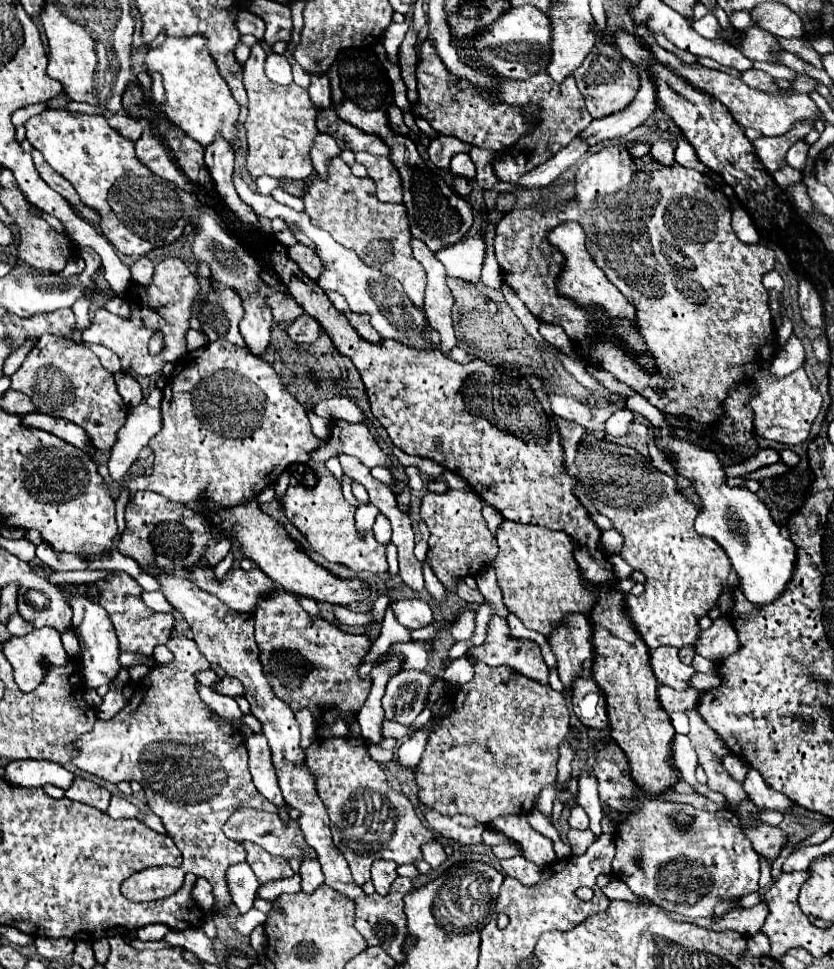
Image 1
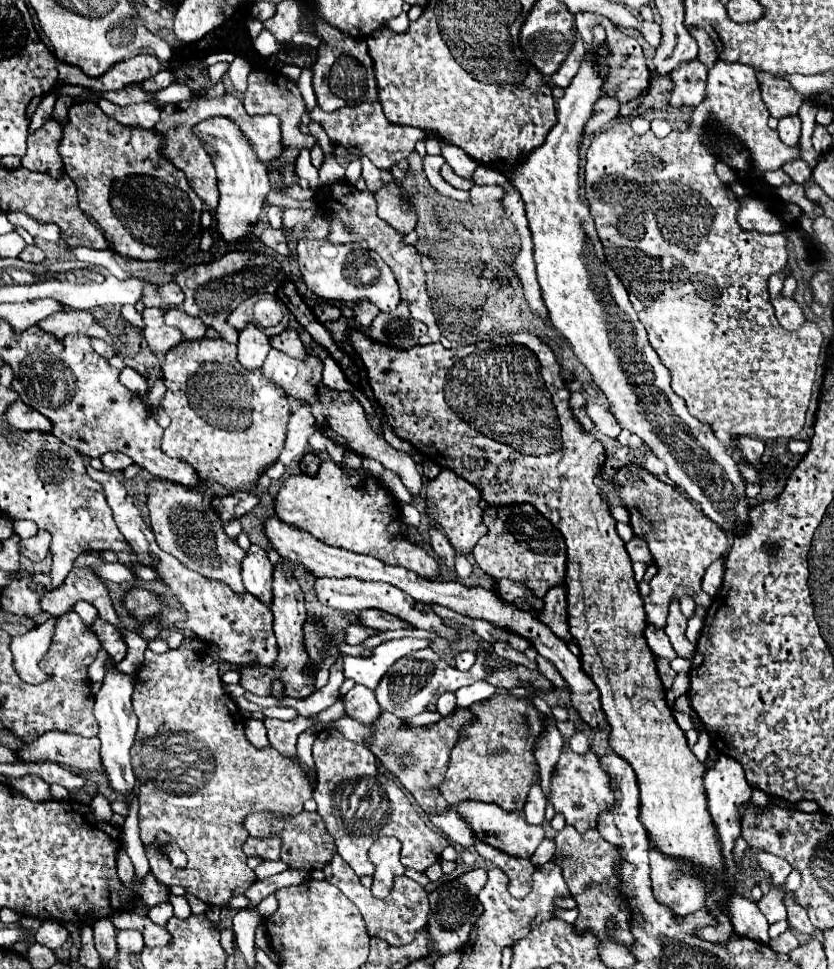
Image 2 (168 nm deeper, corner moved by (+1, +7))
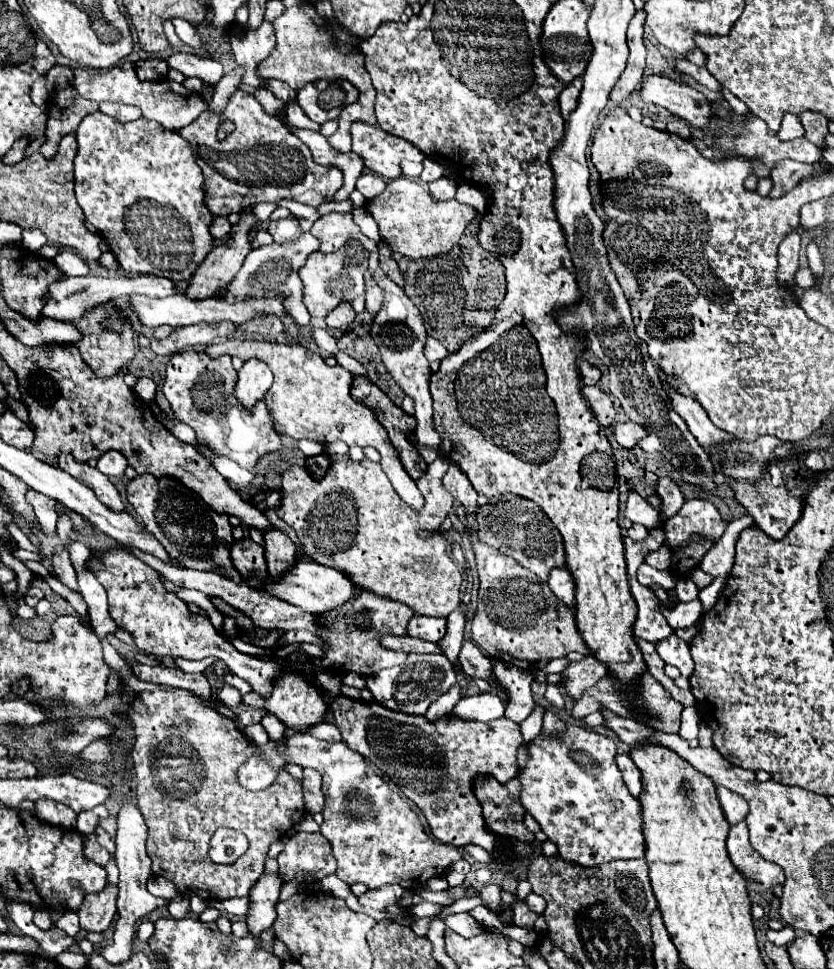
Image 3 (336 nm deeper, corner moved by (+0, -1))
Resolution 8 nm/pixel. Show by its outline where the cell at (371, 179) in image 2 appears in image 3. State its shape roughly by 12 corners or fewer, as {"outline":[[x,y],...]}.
{"outline":[[377,173],[357,179],[357,191],[365,199],[377,197],[385,189],[385,179]]}

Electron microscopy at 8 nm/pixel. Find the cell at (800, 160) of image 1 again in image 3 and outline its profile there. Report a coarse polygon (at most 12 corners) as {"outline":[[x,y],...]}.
{"outline":[[785,113],[777,137],[783,141],[803,137],[797,115]]}

